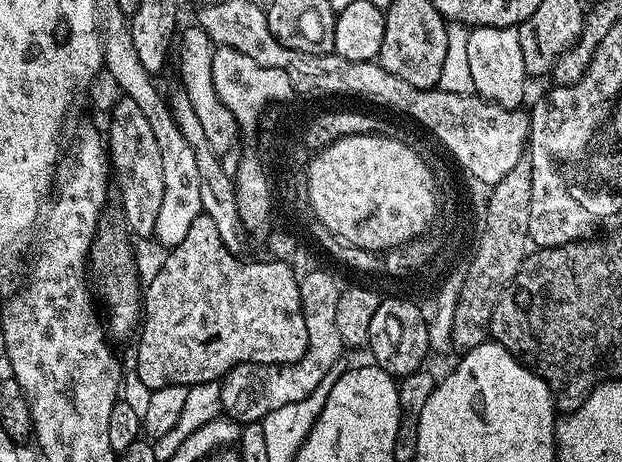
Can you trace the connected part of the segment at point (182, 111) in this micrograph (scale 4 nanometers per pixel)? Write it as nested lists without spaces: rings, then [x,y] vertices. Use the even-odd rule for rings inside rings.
[[[175,87],[171,97],[169,93],[169,104],[171,114],[181,131],[185,135],[185,143],[193,147],[193,159],[197,163],[197,176],[201,178],[201,207],[203,212],[213,219],[213,224],[217,226],[217,231],[221,234],[221,239],[230,253],[242,254],[243,237],[245,230],[239,218],[239,208],[237,207],[237,195],[235,194],[235,183],[229,169],[223,166],[224,158],[214,153],[213,148],[209,147],[208,138],[205,136],[204,128],[201,127],[197,114],[193,111],[193,106],[189,101],[189,96],[181,87]]]

